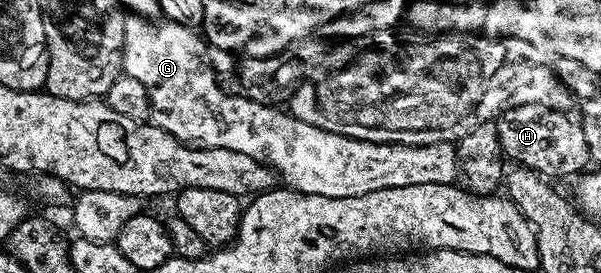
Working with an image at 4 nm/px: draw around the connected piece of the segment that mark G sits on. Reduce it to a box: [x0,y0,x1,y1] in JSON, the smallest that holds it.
[121,16,458,198]

